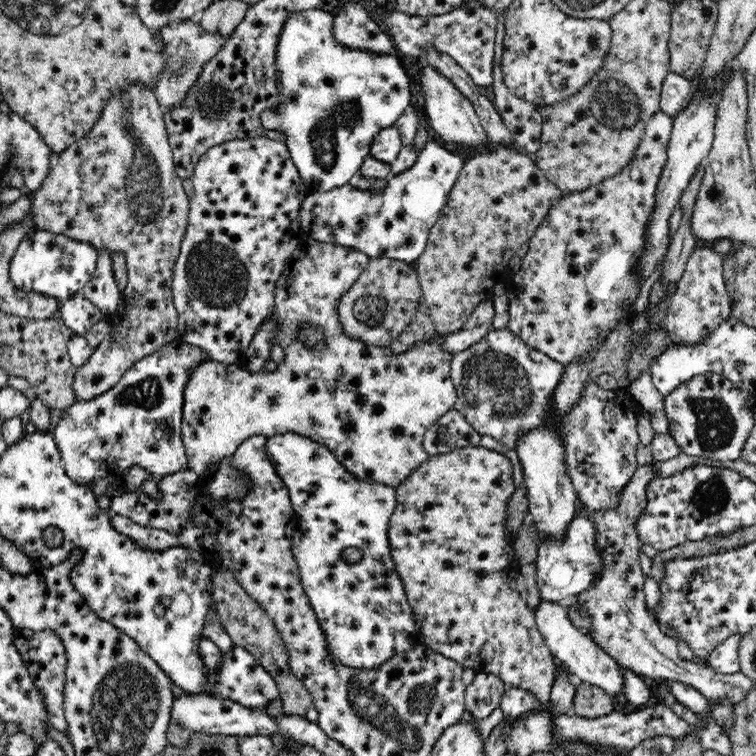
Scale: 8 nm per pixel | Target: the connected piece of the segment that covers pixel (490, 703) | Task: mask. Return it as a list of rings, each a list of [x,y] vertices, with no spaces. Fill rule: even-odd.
[[[477,673],[472,684],[466,688],[466,715],[479,720],[492,714],[494,708],[499,706],[506,688],[505,682],[494,673]]]

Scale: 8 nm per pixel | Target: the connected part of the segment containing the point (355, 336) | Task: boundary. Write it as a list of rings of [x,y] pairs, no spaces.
[[[391,258],[371,259],[354,284],[338,299],[338,323],[350,339],[386,349],[412,323],[421,299],[420,273],[414,263]]]

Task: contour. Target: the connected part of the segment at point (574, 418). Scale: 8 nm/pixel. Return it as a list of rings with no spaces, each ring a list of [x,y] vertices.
[[[589,380],[582,401],[574,406],[566,426],[566,457],[570,477],[576,487],[579,505],[590,509],[615,507],[617,494],[636,473],[638,462],[635,448],[642,442],[637,433],[637,416],[642,408],[625,389],[606,391]]]

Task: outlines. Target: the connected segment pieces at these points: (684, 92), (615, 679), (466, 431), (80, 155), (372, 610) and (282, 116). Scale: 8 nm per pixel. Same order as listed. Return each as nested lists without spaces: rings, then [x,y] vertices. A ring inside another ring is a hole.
[[[670,71],[661,86],[659,108],[674,118],[685,106],[695,90],[695,83]]]
[[[540,600],[540,604],[533,609],[535,621],[540,633],[544,637],[546,646],[551,653],[561,660],[572,672],[574,678],[581,682],[594,684],[606,691],[610,696],[618,693],[622,688],[621,667],[615,658],[602,650],[586,632],[576,628],[569,619],[567,608],[550,600]]]
[[[453,409],[426,430],[422,445],[431,456],[446,455],[462,447],[480,446],[480,435],[462,411]]]
[[[130,84],[126,92],[122,92],[120,96],[114,96],[112,100],[108,100],[106,108],[98,120],[94,130],[74,142],[72,146],[66,148],[61,153],[57,154],[54,159],[54,165],[52,170],[48,173],[48,176],[39,184],[39,187],[32,191],[30,195],[26,198],[27,203],[31,205],[31,219],[33,220],[34,228],[38,230],[44,230],[46,232],[53,232],[54,234],[62,234],[67,236],[70,240],[78,240],[93,246],[98,254],[102,250],[107,250],[111,254],[116,254],[116,252],[122,252],[126,259],[128,280],[126,287],[121,291],[121,301],[118,306],[118,310],[111,317],[112,330],[110,330],[109,335],[106,335],[104,340],[96,346],[90,358],[80,366],[80,368],[75,368],[75,373],[73,376],[73,390],[77,399],[80,400],[92,400],[104,392],[108,392],[110,388],[113,388],[124,376],[126,371],[134,367],[134,364],[138,363],[138,360],[145,358],[156,352],[165,344],[172,343],[176,340],[178,332],[178,314],[173,303],[173,294],[171,291],[172,286],[172,275],[173,268],[176,262],[177,256],[179,255],[179,250],[181,247],[182,239],[184,238],[188,220],[189,220],[189,202],[188,195],[182,188],[182,179],[177,175],[176,167],[173,159],[173,150],[170,148],[169,138],[164,126],[164,113],[162,111],[162,106],[158,102],[158,97],[153,92],[150,92],[145,88],[145,84]]]
[[[291,432],[268,437],[266,454],[290,489],[296,531],[292,544],[293,555],[298,561],[304,591],[324,628],[334,657],[338,656],[344,664],[354,668],[376,668],[382,664],[382,660],[394,656],[394,652],[423,646],[424,642],[415,627],[415,616],[389,553],[387,530],[398,504],[395,489],[384,484],[360,482],[342,467],[324,445]],[[350,546],[363,550],[362,558],[356,562],[344,559],[344,550]]]
[[[319,6],[294,12],[286,18],[276,48],[276,69],[284,96],[276,108],[266,108],[260,118],[266,129],[283,133],[283,142],[298,169],[302,182],[311,192],[330,192],[346,186],[359,173],[364,178],[391,177],[391,165],[370,156],[372,140],[380,130],[395,127],[404,110],[410,106],[410,83],[400,55],[378,56],[337,44],[332,36],[334,8]]]

